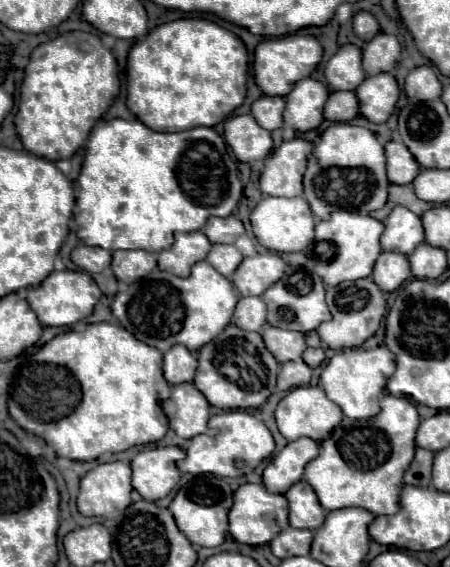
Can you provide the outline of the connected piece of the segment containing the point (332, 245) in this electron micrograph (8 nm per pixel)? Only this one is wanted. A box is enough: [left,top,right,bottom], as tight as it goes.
[311,209,383,285]

